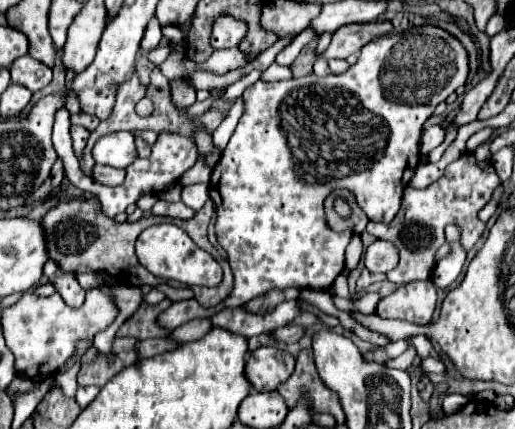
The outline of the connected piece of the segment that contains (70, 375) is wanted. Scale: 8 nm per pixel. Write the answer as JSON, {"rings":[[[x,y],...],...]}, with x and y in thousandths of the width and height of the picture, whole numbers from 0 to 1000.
{"rings":[[[153,800],[150,804],[150,823],[115,860],[115,869],[107,879],[107,888],[115,893],[115,902],[118,902],[126,925],[146,925],[146,911],[150,911],[150,865],[157,855],[153,837],[157,837],[157,828],[169,814],[173,814],[173,800]]]}

